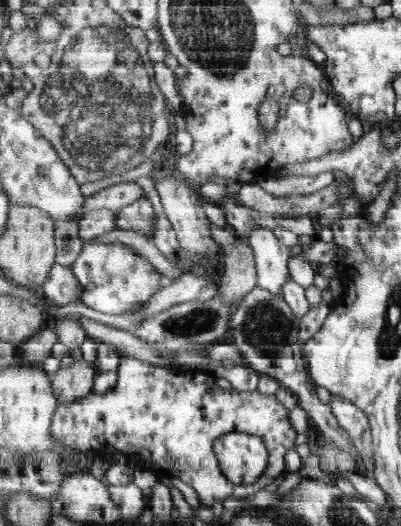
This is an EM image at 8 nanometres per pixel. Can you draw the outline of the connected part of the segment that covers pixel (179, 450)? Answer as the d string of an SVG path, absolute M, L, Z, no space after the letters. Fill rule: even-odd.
M142 359L121 360L119 378L116 387L106 393L98 395L92 391L88 397L74 401L72 405L60 405L54 413L52 435L62 445L77 450L78 452L91 453L94 450L124 451L137 456L139 464L154 472L170 473L170 476L178 478L188 486L191 486L201 501L209 506L224 503L228 497L242 500L248 495L254 495L275 483L278 476L286 472L286 453L294 450L296 445L296 429L290 421L290 411L276 397L275 394L263 395L254 391L226 391L217 383L217 378L207 372L174 372L162 366L150 363ZM229 433L250 433L258 435L266 441L266 447L270 451L270 465L257 483L238 486L227 479L222 471L221 463L214 452L214 443L222 435Z

